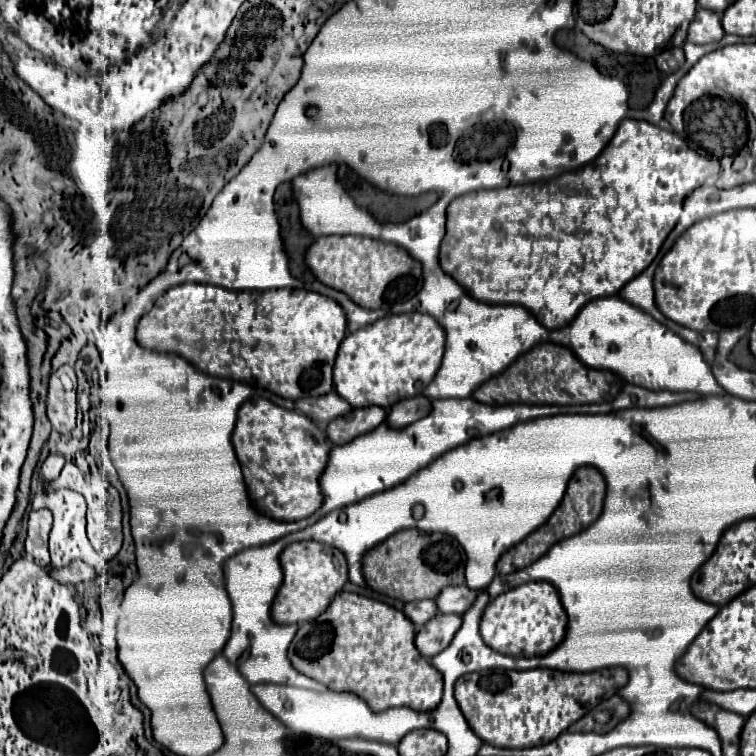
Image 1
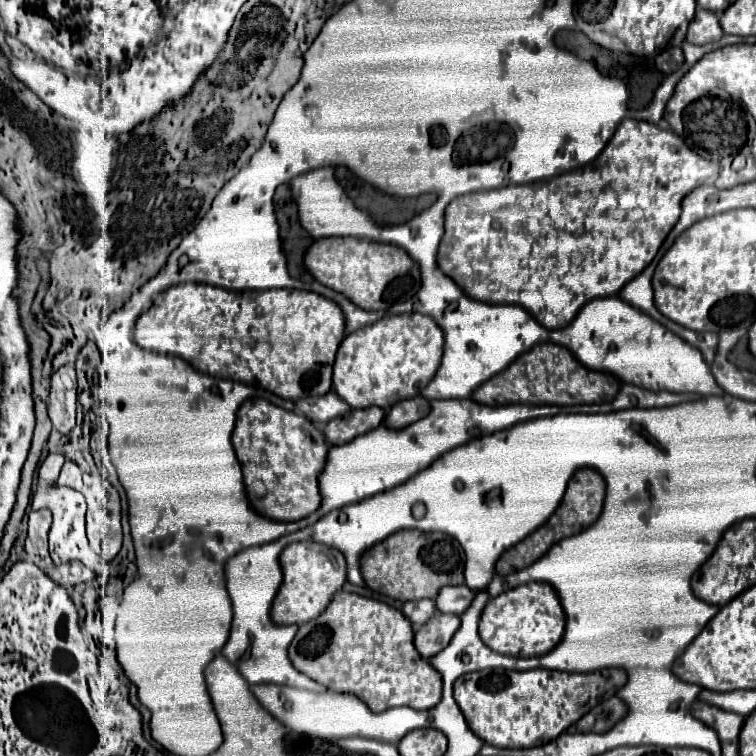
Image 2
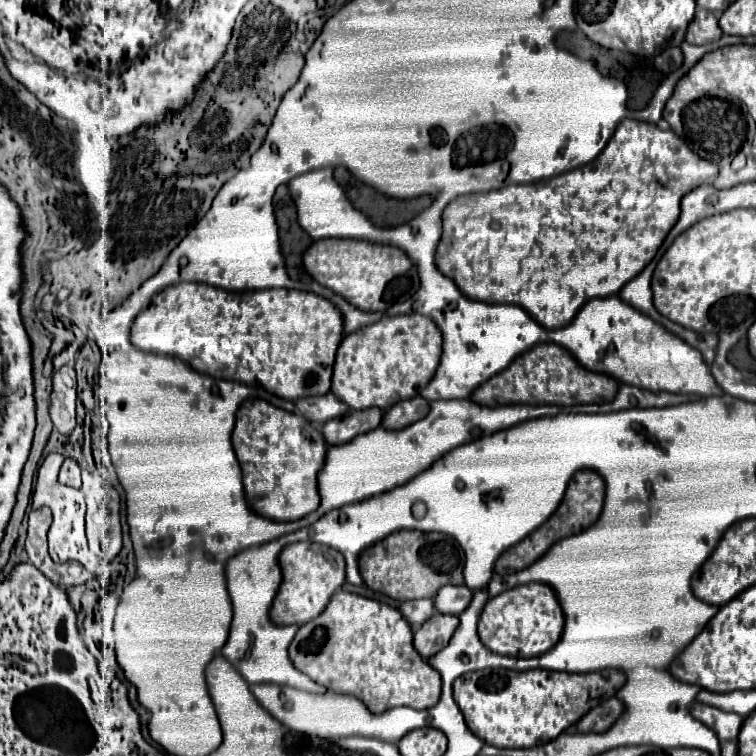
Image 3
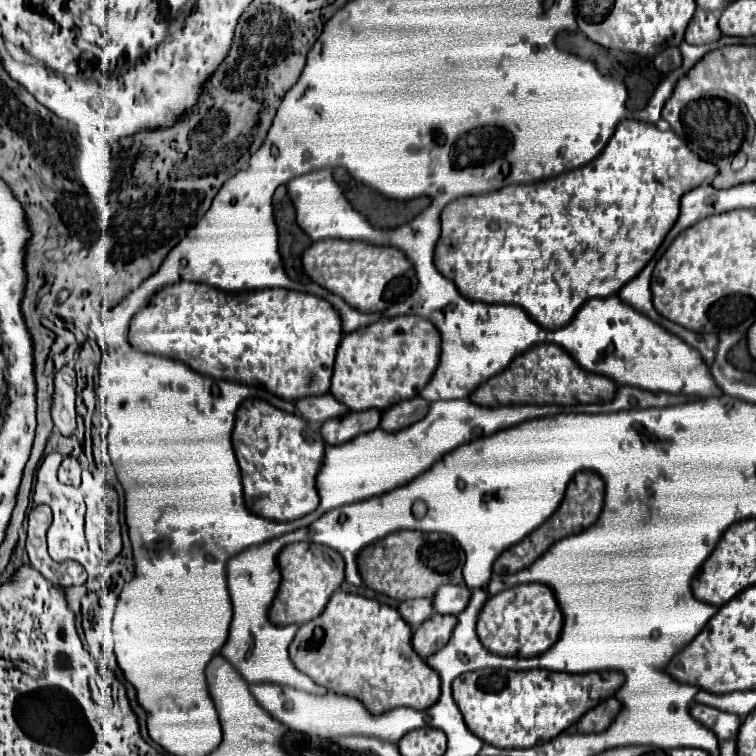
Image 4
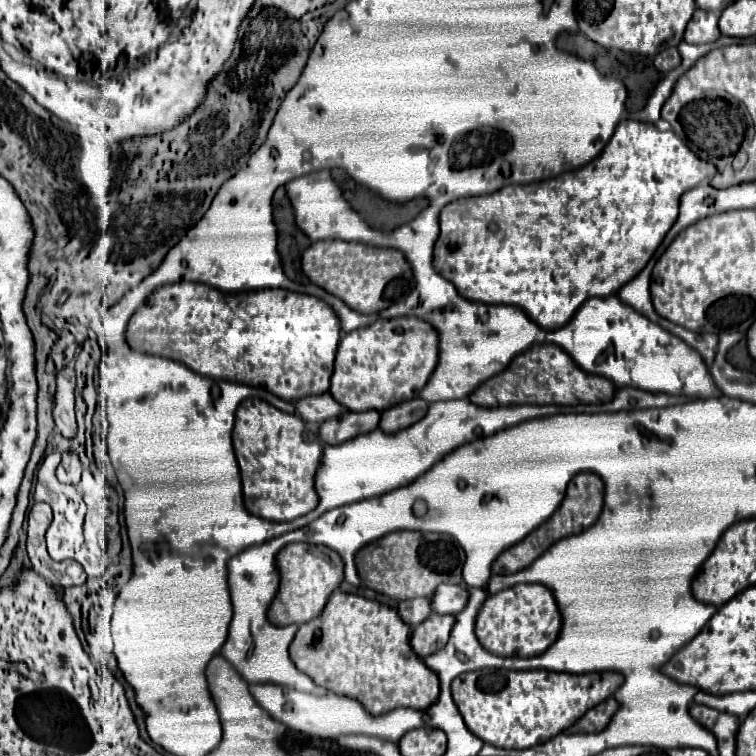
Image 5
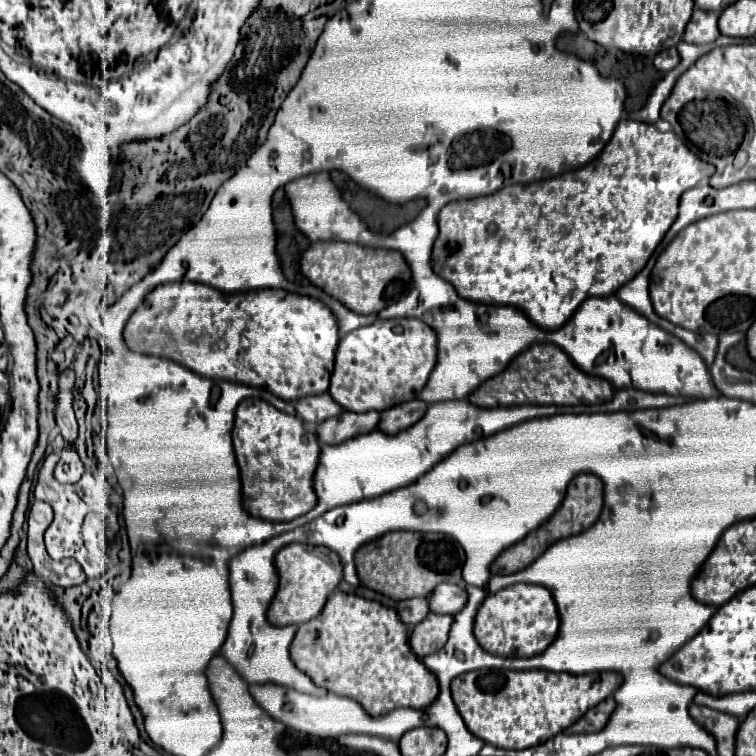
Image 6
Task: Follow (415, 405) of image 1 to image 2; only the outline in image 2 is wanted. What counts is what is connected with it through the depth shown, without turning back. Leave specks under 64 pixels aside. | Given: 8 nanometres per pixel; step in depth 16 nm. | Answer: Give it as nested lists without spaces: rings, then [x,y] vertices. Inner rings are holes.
[[[414,396],[408,400],[402,400],[390,408],[384,416],[384,426],[392,430],[400,430],[420,418],[424,418],[430,412],[430,402],[424,396]]]

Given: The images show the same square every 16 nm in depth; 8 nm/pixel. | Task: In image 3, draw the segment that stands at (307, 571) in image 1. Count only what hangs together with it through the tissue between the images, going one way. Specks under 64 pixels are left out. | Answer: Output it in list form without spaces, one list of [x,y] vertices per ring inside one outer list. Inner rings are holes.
[[[316,542],[288,544],[278,556],[278,566],[282,570],[282,584],[270,608],[270,620],[274,624],[304,624],[316,618],[346,580],[346,564],[342,554]]]

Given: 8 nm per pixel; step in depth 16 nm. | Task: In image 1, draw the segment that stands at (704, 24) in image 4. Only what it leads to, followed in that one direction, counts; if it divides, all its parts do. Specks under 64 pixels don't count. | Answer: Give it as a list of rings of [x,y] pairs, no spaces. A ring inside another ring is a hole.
[[[698,8],[694,20],[688,28],[688,42],[708,44],[708,42],[718,42],[722,36],[724,36],[724,30],[720,26],[720,16],[716,12]]]

